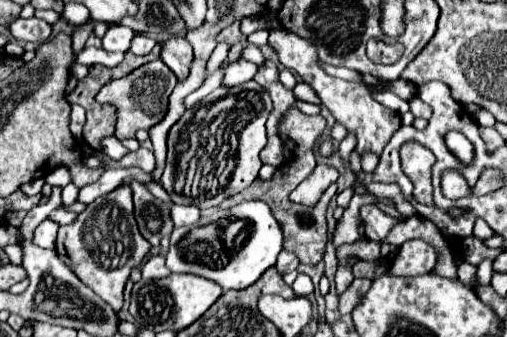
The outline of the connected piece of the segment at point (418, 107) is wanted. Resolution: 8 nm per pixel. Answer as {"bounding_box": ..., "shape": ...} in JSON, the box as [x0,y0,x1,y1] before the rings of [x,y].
{"bounding_box":[410,96,432,120],"shape":[[[414,96],[414,98],[410,100],[410,112],[412,112],[416,118],[424,118],[424,120],[428,120],[430,114],[432,114],[432,108],[430,108],[428,104],[424,104],[418,96]]]}

